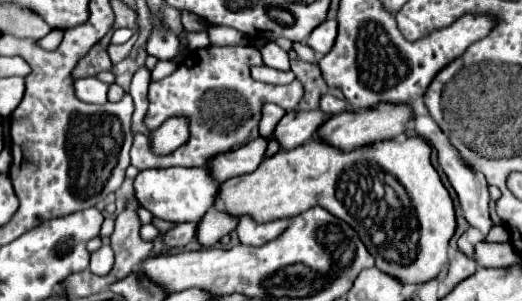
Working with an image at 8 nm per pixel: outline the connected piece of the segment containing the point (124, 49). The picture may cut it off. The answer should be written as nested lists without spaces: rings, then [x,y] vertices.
[[[134,32],[134,36],[132,36],[126,44],[122,44],[122,46],[114,46],[114,44],[110,44],[110,46],[108,46],[108,56],[110,56],[110,60],[112,60],[114,64],[120,62],[120,60],[124,60],[124,58],[130,54],[130,50],[132,50],[136,38],[138,38],[138,32]]]

